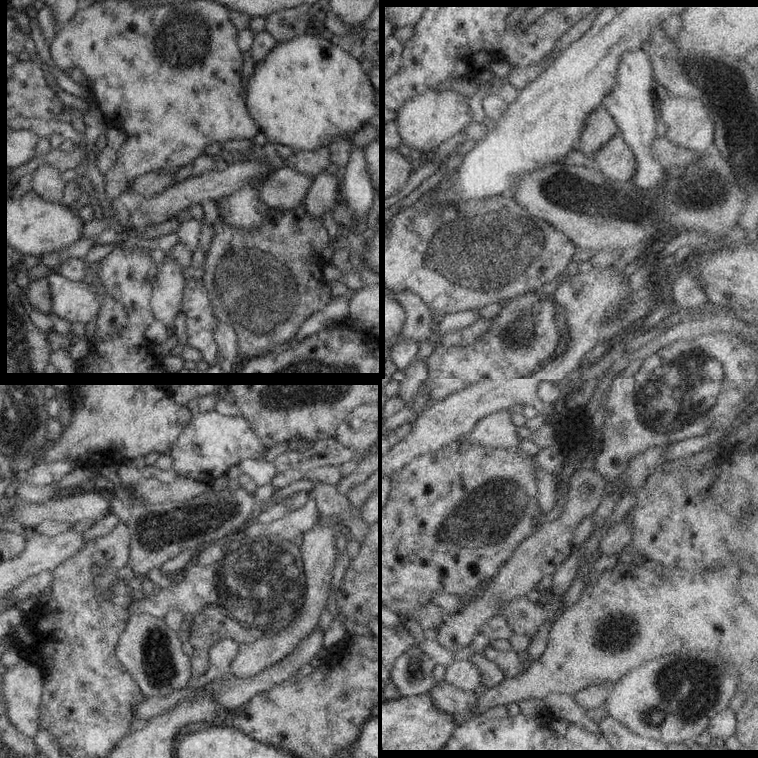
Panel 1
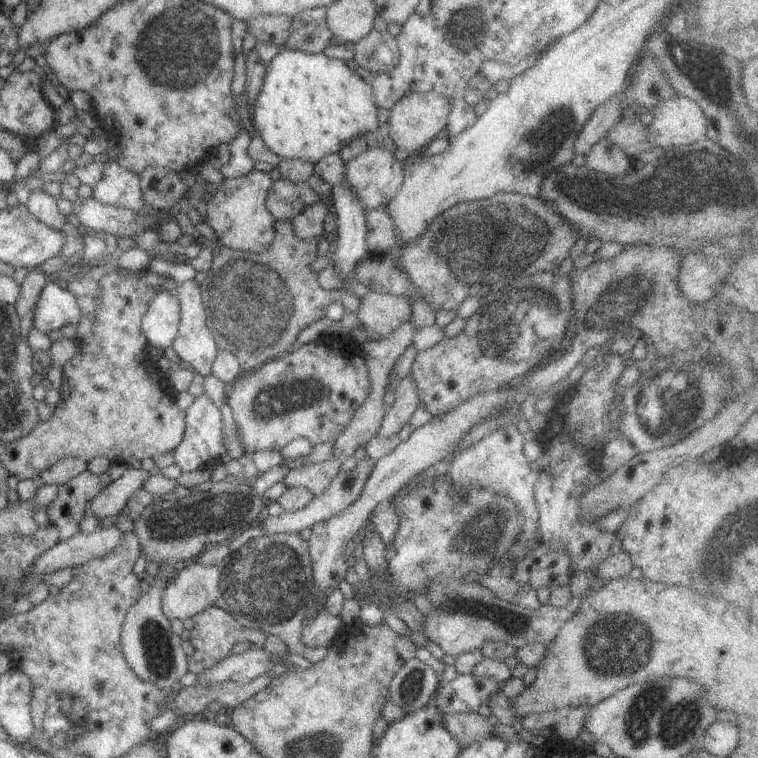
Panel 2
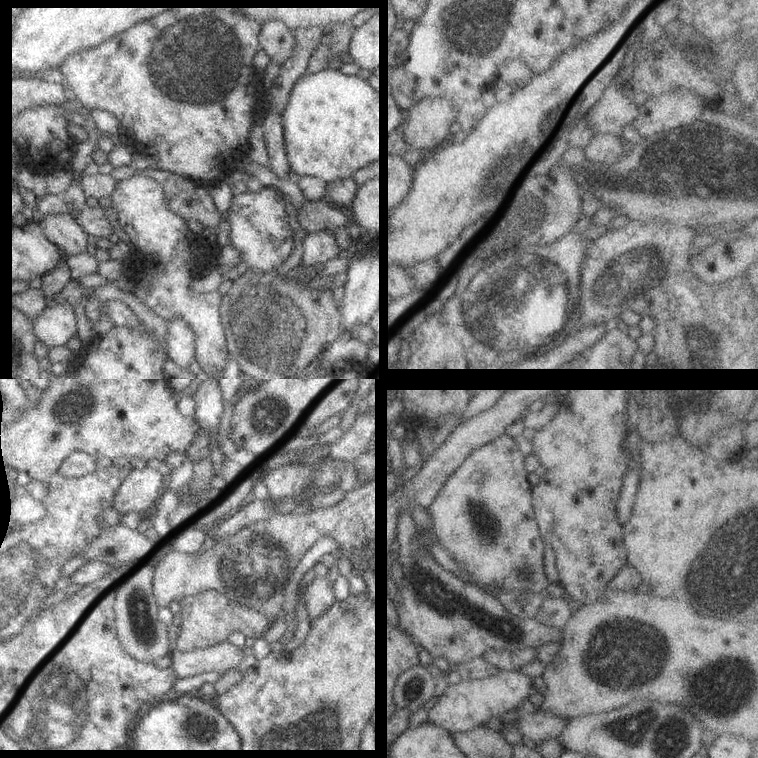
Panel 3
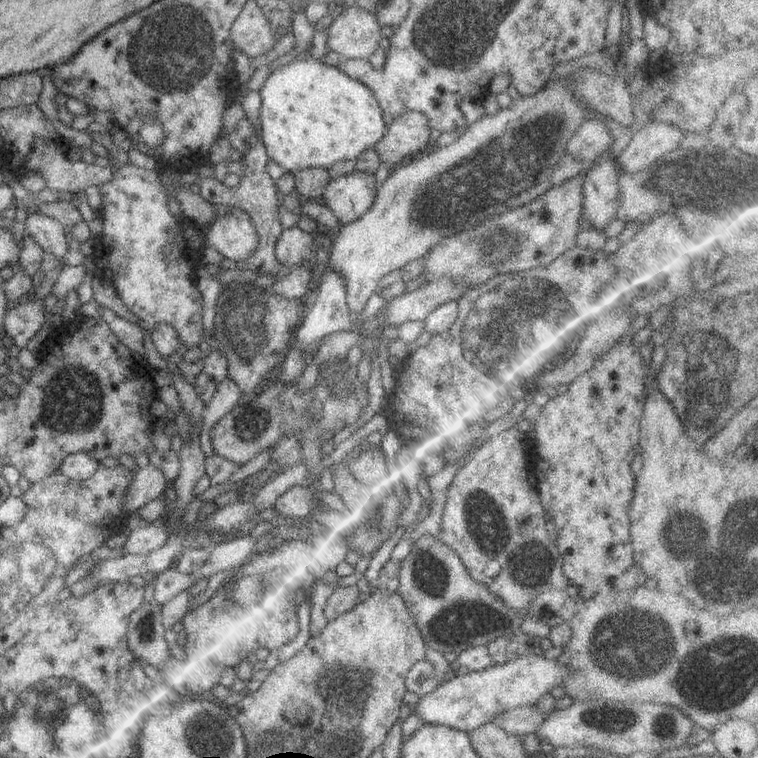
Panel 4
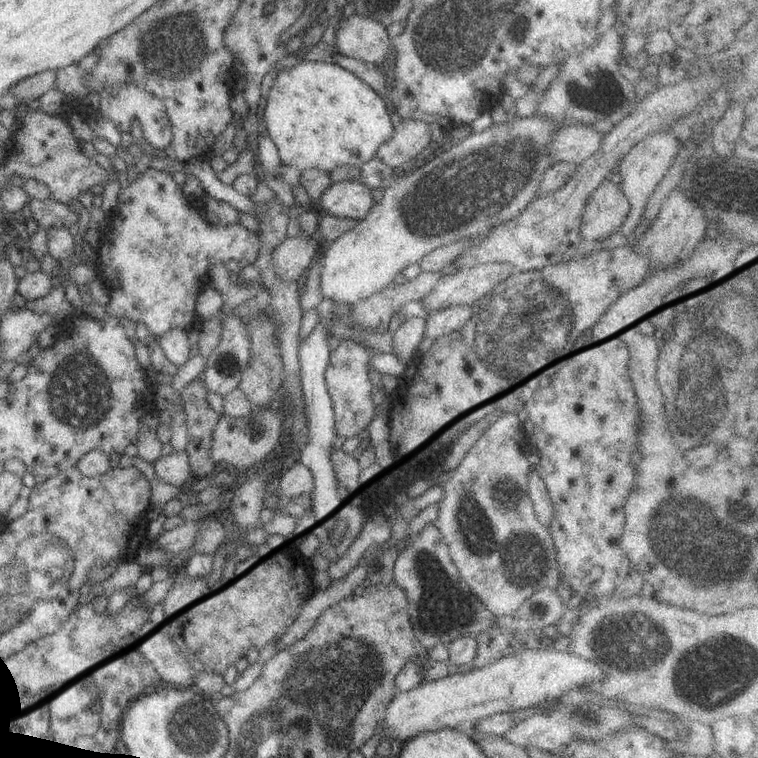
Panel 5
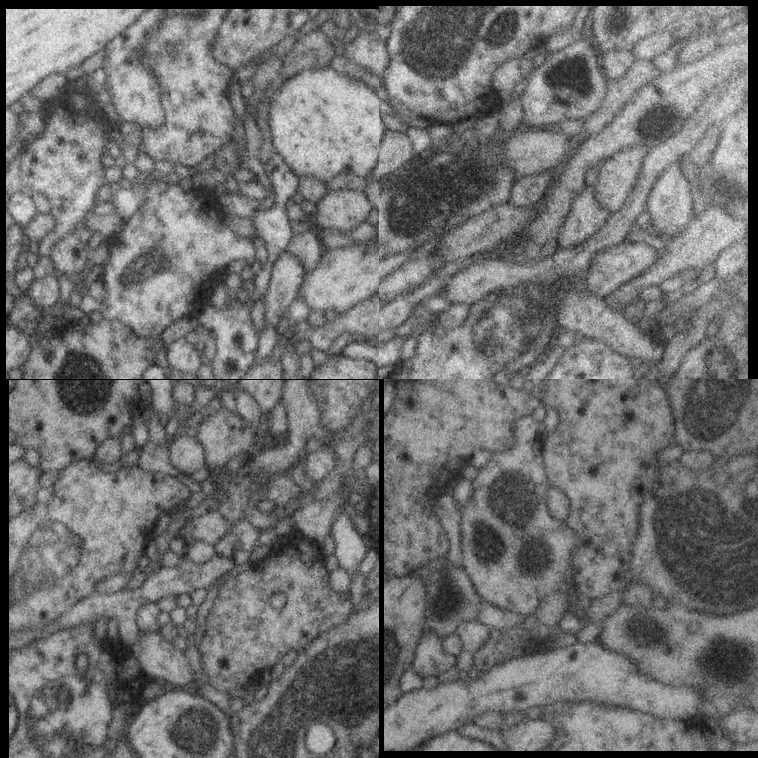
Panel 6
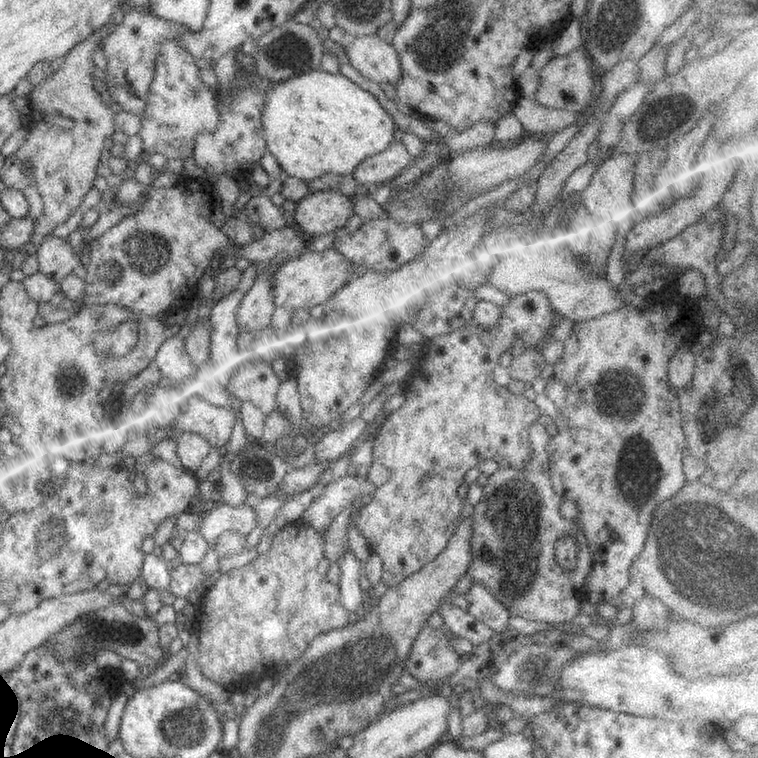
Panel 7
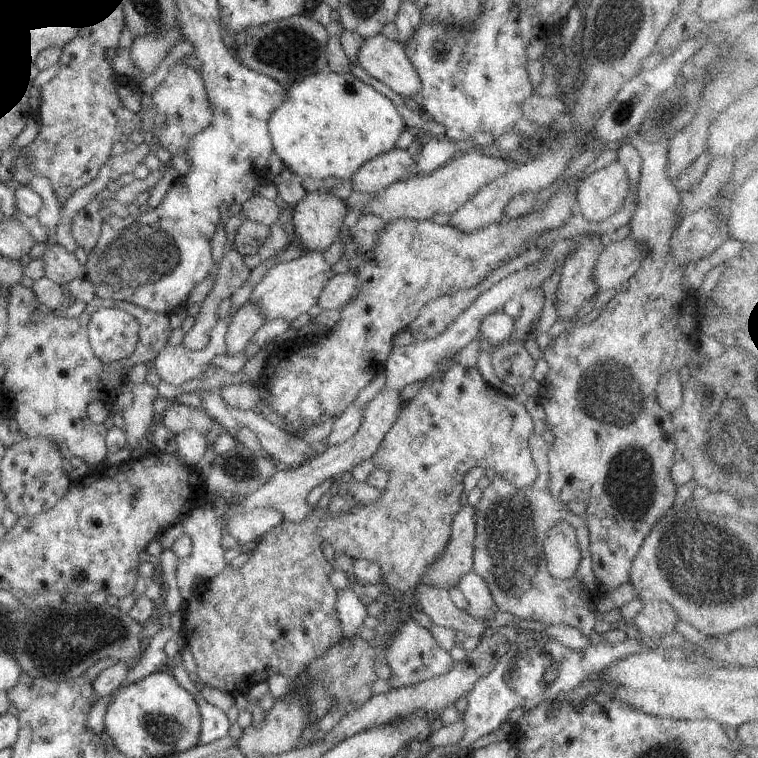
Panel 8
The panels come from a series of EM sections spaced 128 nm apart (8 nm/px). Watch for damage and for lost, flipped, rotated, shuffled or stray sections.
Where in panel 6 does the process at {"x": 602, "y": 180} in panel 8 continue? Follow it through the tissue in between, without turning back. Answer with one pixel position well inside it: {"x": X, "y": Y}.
{"x": 617, "y": 176}

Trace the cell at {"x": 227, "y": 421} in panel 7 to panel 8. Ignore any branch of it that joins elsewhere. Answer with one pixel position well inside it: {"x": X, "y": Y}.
{"x": 178, "y": 418}

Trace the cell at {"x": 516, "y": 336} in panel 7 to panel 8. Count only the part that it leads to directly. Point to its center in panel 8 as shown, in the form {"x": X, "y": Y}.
{"x": 274, "y": 615}

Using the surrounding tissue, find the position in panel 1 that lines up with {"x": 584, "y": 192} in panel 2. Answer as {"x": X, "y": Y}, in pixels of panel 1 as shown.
{"x": 590, "y": 199}

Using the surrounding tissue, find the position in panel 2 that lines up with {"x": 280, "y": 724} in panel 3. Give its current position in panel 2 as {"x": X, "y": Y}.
{"x": 290, "y": 738}

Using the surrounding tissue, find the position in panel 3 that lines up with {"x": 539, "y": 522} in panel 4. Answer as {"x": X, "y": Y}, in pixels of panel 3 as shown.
{"x": 534, "y": 530}

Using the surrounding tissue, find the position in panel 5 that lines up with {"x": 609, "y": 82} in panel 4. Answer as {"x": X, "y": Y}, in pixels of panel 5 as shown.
{"x": 616, "y": 82}

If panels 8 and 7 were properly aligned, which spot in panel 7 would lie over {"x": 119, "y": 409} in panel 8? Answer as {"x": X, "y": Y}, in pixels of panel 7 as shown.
{"x": 114, "y": 413}

